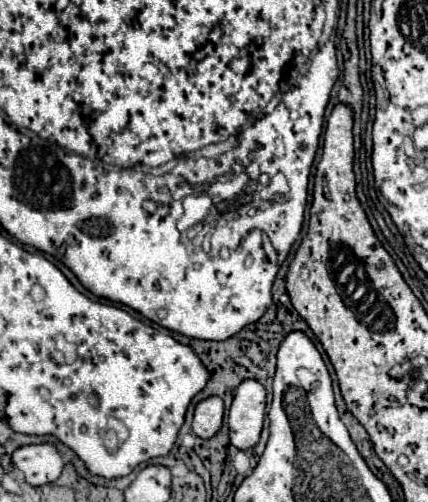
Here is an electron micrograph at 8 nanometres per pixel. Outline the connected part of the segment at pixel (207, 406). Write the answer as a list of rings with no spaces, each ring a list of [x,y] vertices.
[[[212,395],[208,399],[202,399],[194,409],[194,421],[192,421],[194,433],[202,439],[214,437],[222,425],[222,415],[224,415],[224,403],[220,397]]]

